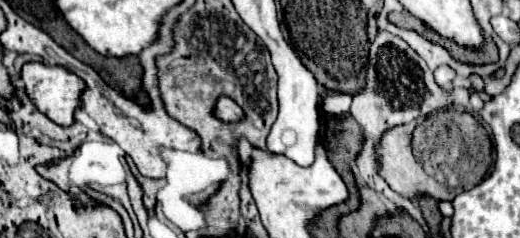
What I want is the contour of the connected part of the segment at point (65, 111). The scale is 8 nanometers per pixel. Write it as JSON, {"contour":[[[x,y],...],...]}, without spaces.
{"contour":[[[27,63],[23,67],[21,79],[25,83],[25,91],[27,91],[29,99],[37,105],[37,109],[41,113],[45,113],[51,121],[55,121],[57,125],[63,125],[63,127],[69,127],[75,123],[75,111],[81,107],[81,95],[87,89],[87,85],[81,77],[77,77],[75,73],[71,73],[63,67],[51,67],[45,63]]]}

